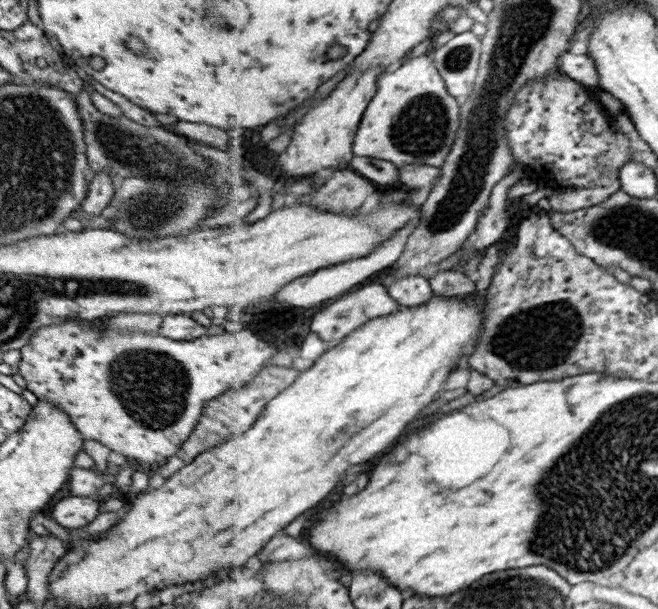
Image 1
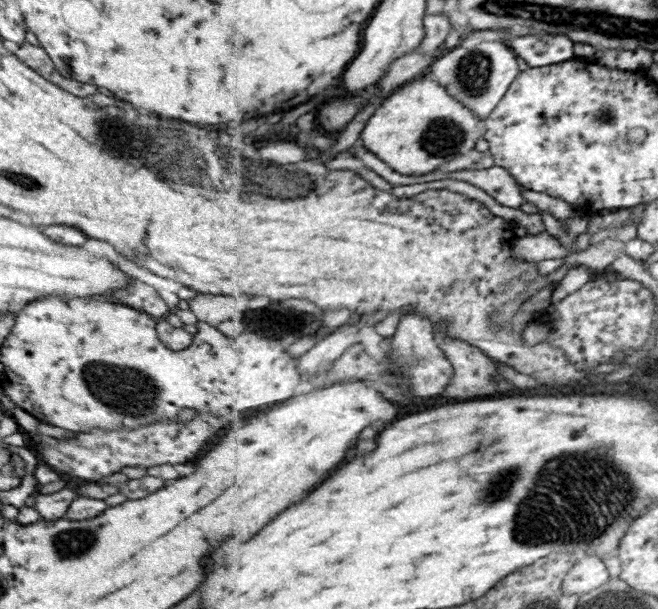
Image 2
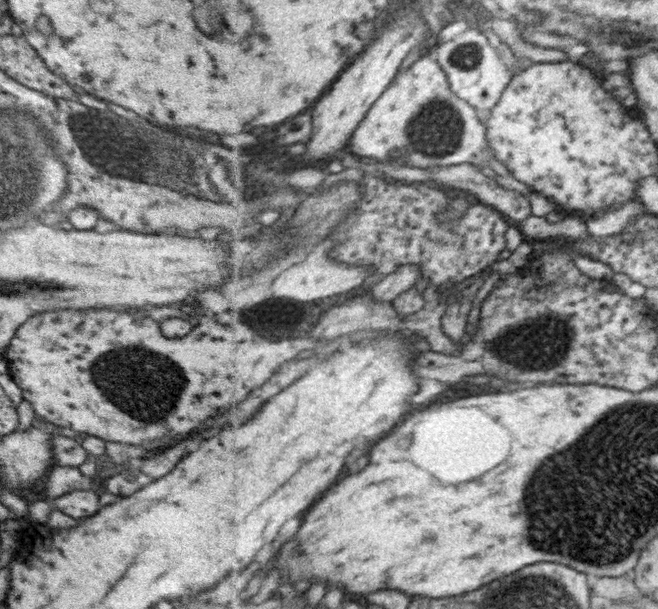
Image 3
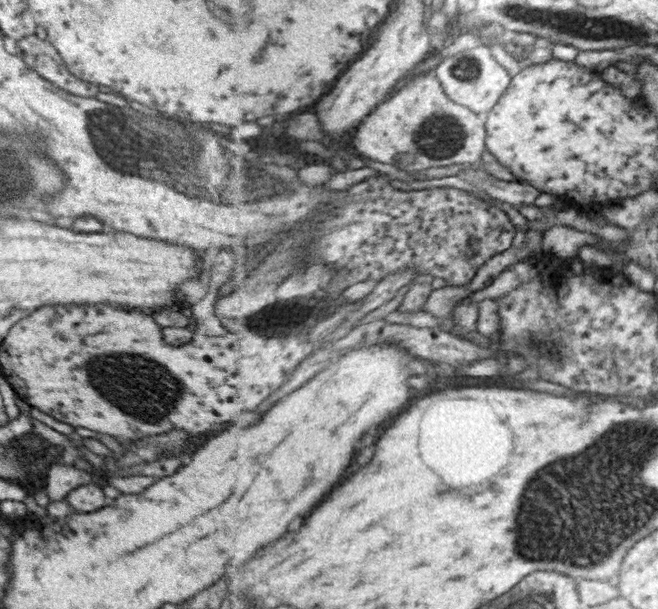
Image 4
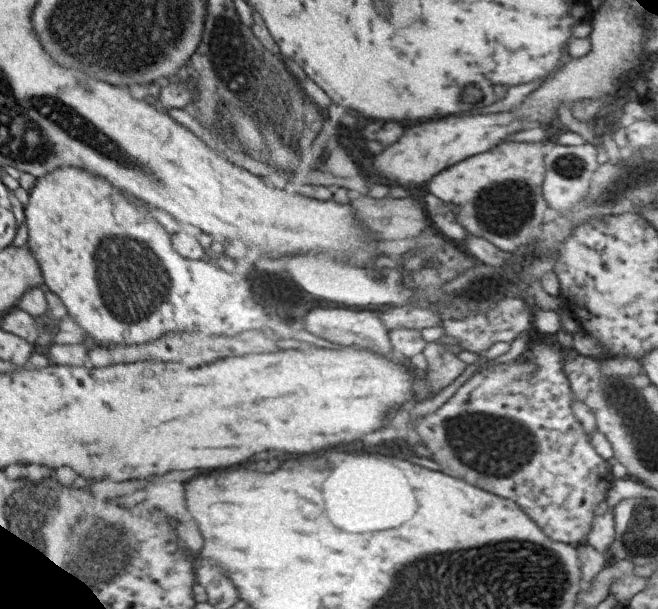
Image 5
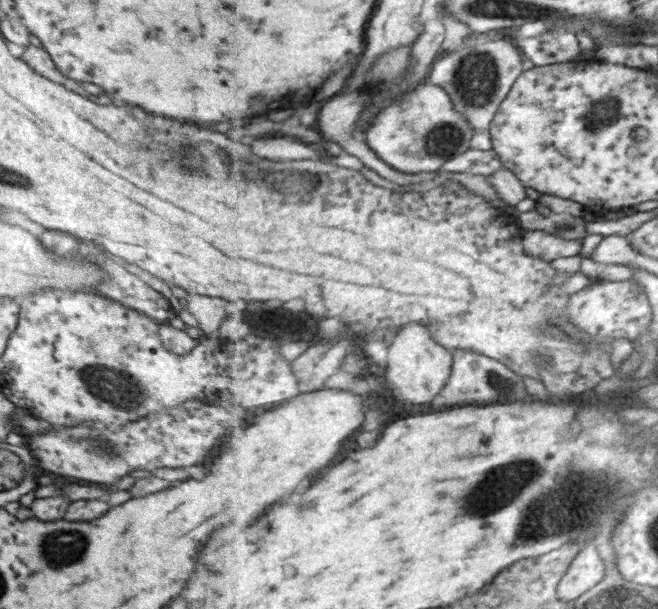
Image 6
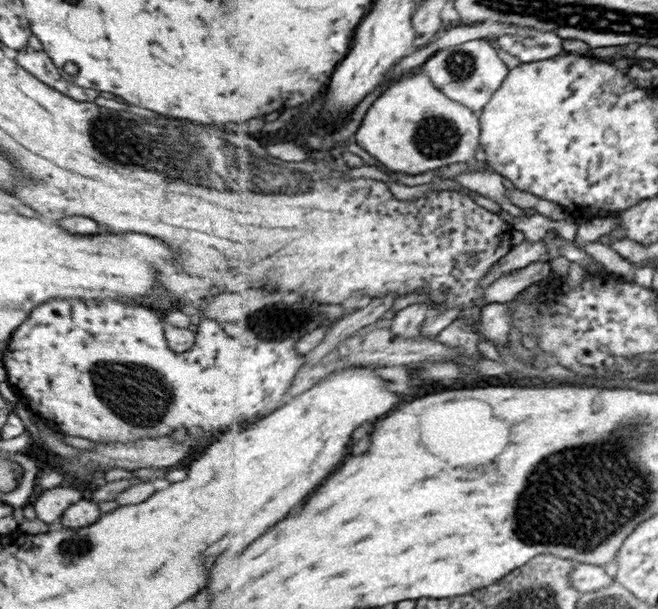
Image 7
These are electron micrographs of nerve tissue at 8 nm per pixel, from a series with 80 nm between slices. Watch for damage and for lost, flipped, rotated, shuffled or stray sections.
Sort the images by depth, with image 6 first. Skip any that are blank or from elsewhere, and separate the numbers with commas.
6, 2, 7, 4, 3, 5, 1

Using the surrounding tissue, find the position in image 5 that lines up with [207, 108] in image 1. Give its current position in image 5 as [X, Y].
[329, 73]

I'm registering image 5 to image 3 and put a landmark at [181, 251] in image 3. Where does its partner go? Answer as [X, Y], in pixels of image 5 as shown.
[230, 181]

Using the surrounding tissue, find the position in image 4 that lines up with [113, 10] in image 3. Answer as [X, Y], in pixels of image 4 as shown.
[131, 4]

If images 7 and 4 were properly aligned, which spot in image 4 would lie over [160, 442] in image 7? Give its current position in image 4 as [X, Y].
[161, 432]

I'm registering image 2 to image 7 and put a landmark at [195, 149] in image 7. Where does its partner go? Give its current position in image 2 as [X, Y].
[188, 152]

